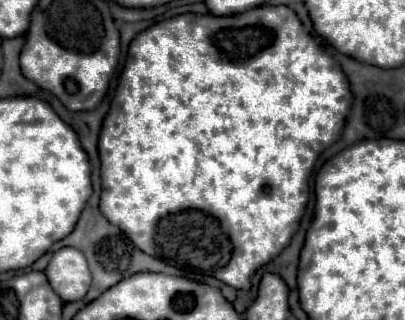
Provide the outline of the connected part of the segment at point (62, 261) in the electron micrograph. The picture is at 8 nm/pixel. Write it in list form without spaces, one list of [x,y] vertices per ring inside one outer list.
[[[74,247],[58,249],[44,273],[64,303],[78,301],[88,291],[90,271],[86,265],[86,257]]]

